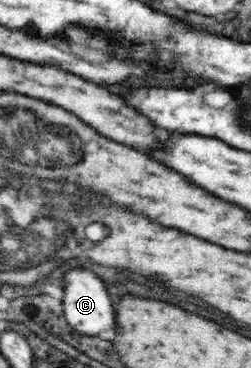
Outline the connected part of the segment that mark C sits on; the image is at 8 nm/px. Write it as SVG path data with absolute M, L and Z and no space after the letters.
M73 267L65 273L62 289L64 291L62 308L68 325L83 335L99 335L103 331L113 331L115 327L113 301L109 299L105 285L95 273L81 267Z

